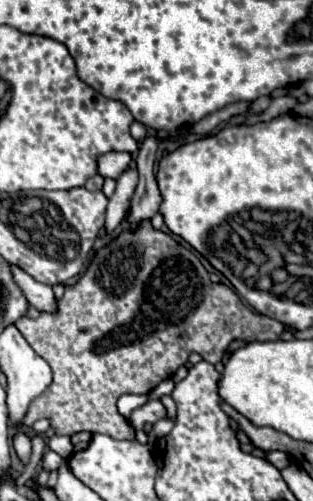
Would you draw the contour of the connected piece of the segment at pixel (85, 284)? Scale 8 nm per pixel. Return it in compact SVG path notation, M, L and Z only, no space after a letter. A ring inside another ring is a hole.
M143 220L137 230L123 230L115 240L99 248L87 272L75 284L65 286L65 294L57 302L57 312L39 312L37 318L21 318L17 320L17 328L53 370L53 382L29 404L21 426L31 426L47 418L57 436L71 436L85 430L107 434L115 440L135 440L133 428L123 428L127 422L117 410L119 396L149 394L161 380L171 378L187 362L191 352L217 364L233 340L279 340L283 332L281 322L247 308L233 288L213 284L197 254L183 250L169 234L155 230L151 220Z

